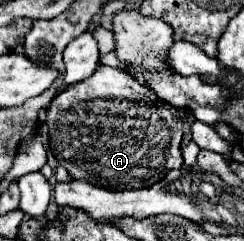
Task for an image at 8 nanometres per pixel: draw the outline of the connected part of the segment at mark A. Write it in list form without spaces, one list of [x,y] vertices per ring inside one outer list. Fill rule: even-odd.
[[[98,66],[98,70],[94,72],[92,78],[88,78],[88,80],[84,80],[84,82],[80,82],[80,84],[68,86],[68,90],[60,92],[60,94],[52,100],[52,104],[48,106],[48,120],[46,120],[46,124],[48,124],[48,128],[50,128],[50,150],[52,150],[54,158],[58,160],[58,164],[64,166],[64,168],[70,172],[72,178],[90,180],[94,186],[104,186],[104,188],[110,188],[110,190],[136,190],[136,188],[140,188],[140,186],[152,186],[152,184],[160,182],[170,170],[180,168],[180,166],[184,164],[184,160],[182,160],[182,148],[180,148],[184,132],[182,132],[182,120],[178,118],[176,108],[174,108],[174,106],[168,106],[166,102],[160,102],[160,100],[156,98],[156,94],[152,94],[146,86],[142,86],[142,84],[136,82],[130,74],[126,74],[124,70],[118,70],[118,68]],[[96,100],[124,100],[124,104],[110,104],[110,106],[104,104],[104,106],[102,106],[102,104],[96,104]],[[166,110],[168,110],[168,126],[158,126],[158,116],[160,116],[160,124],[162,124],[162,118],[166,118]],[[152,114],[154,114],[154,126],[148,126],[148,118],[150,118]]]

